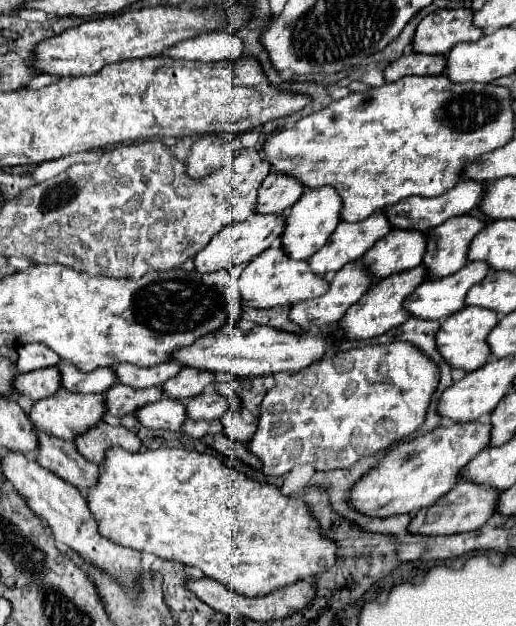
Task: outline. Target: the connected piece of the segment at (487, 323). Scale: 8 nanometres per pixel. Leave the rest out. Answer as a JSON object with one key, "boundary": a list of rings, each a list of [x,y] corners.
{"boundary":[[[465,306],[463,310],[451,314],[437,332],[437,346],[441,356],[453,366],[453,368],[465,368],[467,372],[481,368],[489,362],[489,342],[485,338],[489,336],[489,330],[497,326],[499,316],[493,314],[493,310],[477,310],[477,306]]]}

